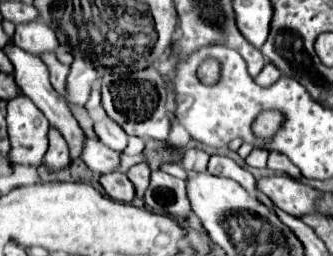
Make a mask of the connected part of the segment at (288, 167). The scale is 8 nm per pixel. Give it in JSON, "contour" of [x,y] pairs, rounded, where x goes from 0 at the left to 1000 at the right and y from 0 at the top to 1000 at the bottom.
{"contour":[[[808,594],[808,641],[802,641],[802,656],[832,664],[832,672],[874,672],[874,680],[898,672],[898,656],[886,656],[868,617],[844,617],[844,602],[832,602],[832,594]]]}

